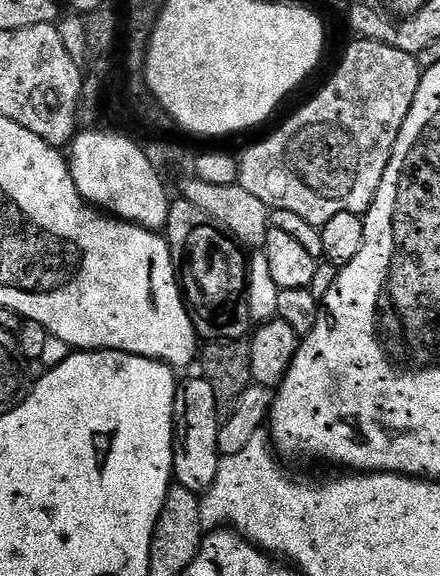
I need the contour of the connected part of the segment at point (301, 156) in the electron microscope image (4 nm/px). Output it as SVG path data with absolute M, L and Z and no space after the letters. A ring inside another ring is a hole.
M363 38L353 41L328 85L305 108L298 109L273 136L238 156L240 187L250 190L250 194L270 210L291 210L319 229L337 214L364 216L367 213L378 194L378 186L382 186L386 166L390 166L402 122L406 122L406 114L410 114L422 75L416 57L394 46Z

